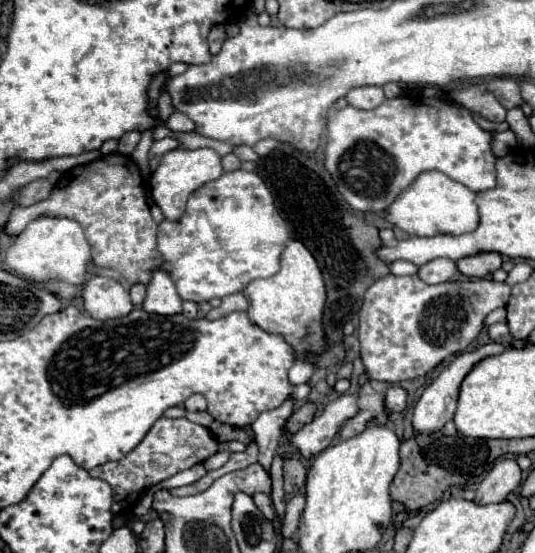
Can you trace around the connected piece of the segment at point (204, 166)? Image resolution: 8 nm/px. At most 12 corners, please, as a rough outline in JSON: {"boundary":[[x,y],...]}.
{"boundary":[[212,149],[168,151],[150,179],[152,201],[178,221],[186,199],[222,175]]}

